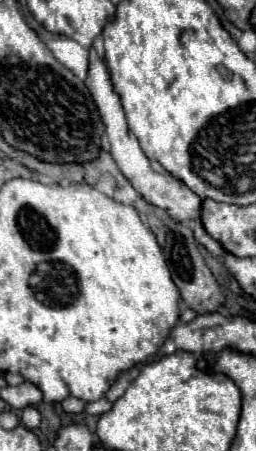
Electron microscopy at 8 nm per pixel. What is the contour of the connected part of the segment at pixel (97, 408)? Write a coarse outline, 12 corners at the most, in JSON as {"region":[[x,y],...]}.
{"region":[[106,397],[86,405],[86,413],[102,415],[110,407]]}

